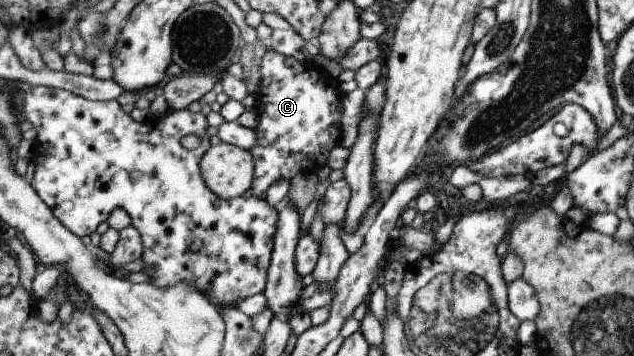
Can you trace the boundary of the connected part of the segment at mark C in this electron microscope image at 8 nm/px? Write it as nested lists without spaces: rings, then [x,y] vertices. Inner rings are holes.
[[[272,49],[268,50],[262,60],[262,87],[260,93],[257,93],[264,105],[264,113],[260,114],[260,123],[256,129],[258,145],[256,149],[252,149],[256,177],[251,187],[254,196],[261,198],[267,195],[274,181],[291,181],[296,175],[302,174],[302,171],[316,172],[320,167],[328,165],[332,149],[344,144],[341,126],[344,115],[342,93],[339,78],[335,78],[330,72]]]

